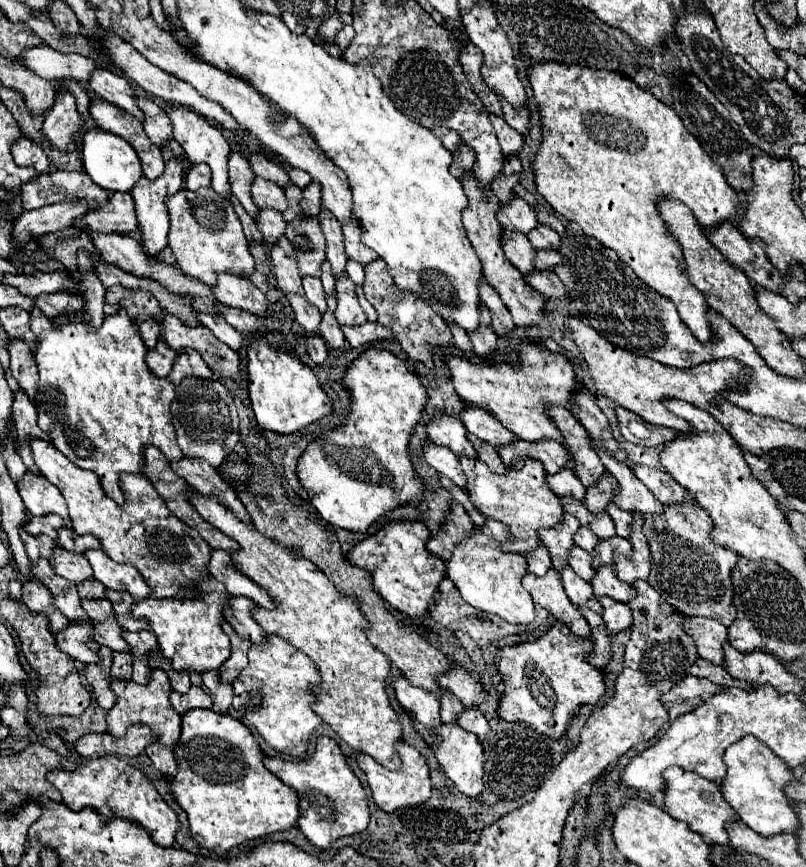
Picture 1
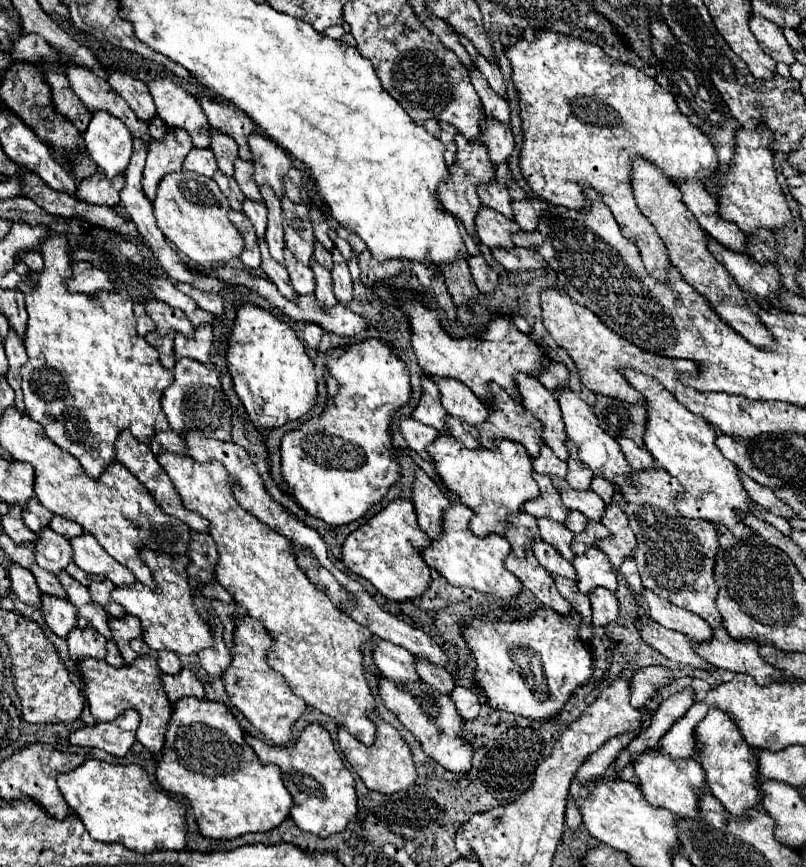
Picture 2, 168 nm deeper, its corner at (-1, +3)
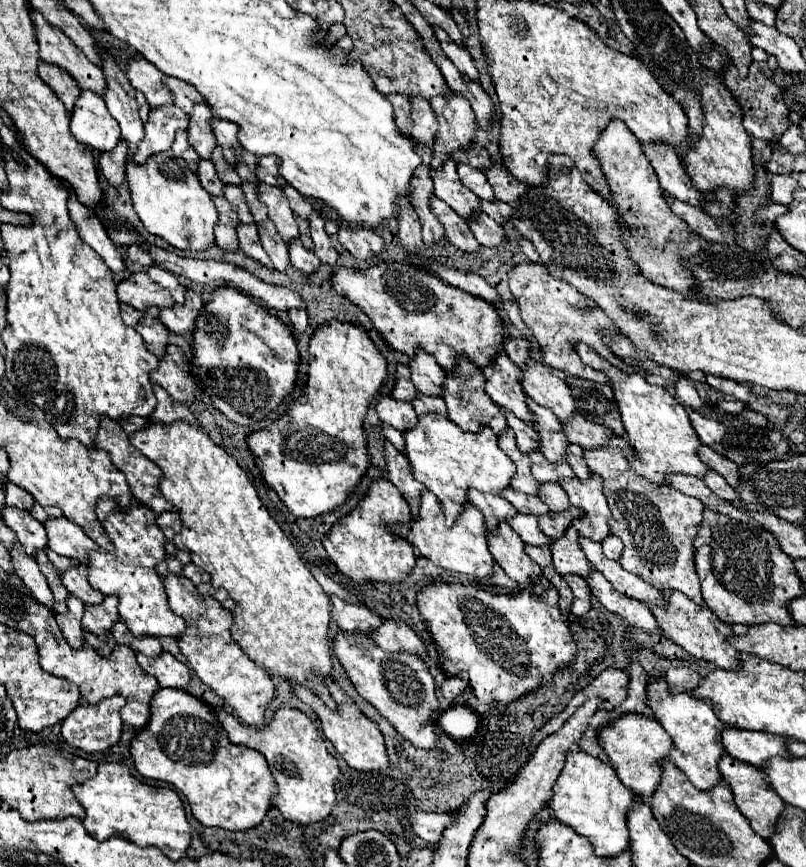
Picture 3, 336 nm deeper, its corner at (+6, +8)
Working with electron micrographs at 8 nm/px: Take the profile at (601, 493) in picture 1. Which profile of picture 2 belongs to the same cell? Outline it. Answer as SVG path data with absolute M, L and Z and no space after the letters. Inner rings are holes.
M567 439L567 451L569 451L569 459L567 459L567 465L569 465L569 471L567 471L567 481L573 489L589 489L591 487L591 479L593 479L593 471L589 471L579 455L577 455L577 447L571 439Z

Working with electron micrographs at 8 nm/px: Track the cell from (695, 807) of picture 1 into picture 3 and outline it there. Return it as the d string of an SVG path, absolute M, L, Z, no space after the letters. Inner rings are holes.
M626 714L614 724L610 724L608 728L604 728L600 734L600 746L612 760L620 782L628 790L632 790L634 794L646 800L650 800L650 796L654 794L654 788L660 786L662 762L668 760L670 750L674 750L674 742L666 734L666 730L662 730L660 722L644 716L636 716L636 714Z

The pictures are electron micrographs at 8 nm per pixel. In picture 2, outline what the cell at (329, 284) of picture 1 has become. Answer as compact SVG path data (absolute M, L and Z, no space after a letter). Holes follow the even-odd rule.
M315 241L315 255L313 255L321 265L325 265L327 269L331 269L333 267L333 263L331 263L331 253L325 249L325 247L321 247L321 243L317 243Z

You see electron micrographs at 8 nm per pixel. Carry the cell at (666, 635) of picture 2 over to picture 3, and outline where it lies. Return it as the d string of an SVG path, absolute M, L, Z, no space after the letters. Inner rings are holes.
M594 570L590 574L590 578L586 578L586 580L588 580L588 586L590 586L592 594L610 612L620 616L626 622L628 628L638 628L638 630L646 630L646 632L662 636L662 630L658 630L658 622L656 622L656 618L654 618L654 614L650 612L648 606L644 606L638 600L626 598L626 594L614 590L614 586L598 570Z

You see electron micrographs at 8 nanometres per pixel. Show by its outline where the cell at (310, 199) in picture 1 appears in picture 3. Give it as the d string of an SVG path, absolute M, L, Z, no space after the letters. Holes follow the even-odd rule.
M274 156L260 158L256 176L258 176L260 182L266 182L270 186L280 186L278 184L278 178L280 178L280 174L278 174L278 158L274 158Z

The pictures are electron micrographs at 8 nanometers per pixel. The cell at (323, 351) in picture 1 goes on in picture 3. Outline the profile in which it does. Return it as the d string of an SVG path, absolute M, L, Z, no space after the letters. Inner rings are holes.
M290 310L288 312L288 318L290 318L290 322L294 324L294 328L300 334L306 332L306 326L308 326L308 314L306 314L306 310Z

